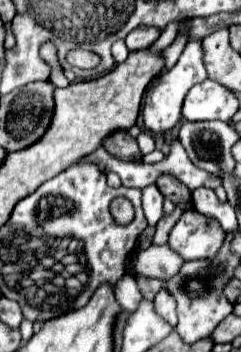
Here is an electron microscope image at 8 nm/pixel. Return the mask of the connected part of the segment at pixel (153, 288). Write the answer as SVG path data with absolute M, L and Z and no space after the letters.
M135 274L135 280L137 280L137 288L139 288L139 292L143 294L145 300L153 300L155 294L163 288L161 280L151 280L151 278L141 276L141 274Z

